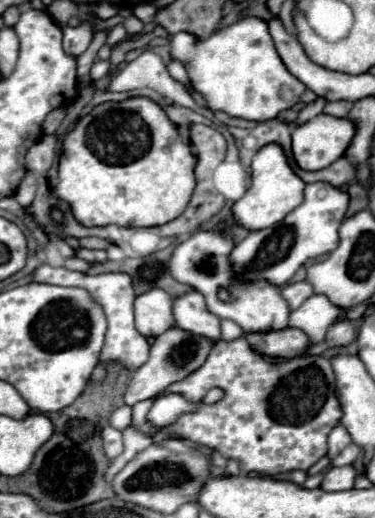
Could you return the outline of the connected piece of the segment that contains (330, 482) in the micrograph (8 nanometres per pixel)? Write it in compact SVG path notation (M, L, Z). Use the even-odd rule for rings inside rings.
M353 465L331 467L325 473L323 481L321 481L321 489L323 491L347 491L347 489L353 489L355 477L357 477L357 471L353 469Z

